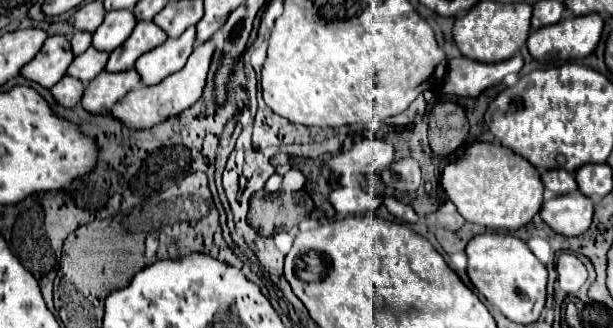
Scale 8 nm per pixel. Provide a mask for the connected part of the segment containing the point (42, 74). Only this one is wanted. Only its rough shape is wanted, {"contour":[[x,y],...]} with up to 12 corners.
{"contour":[[50,36],[22,76],[52,88],[72,64],[68,36]]}

